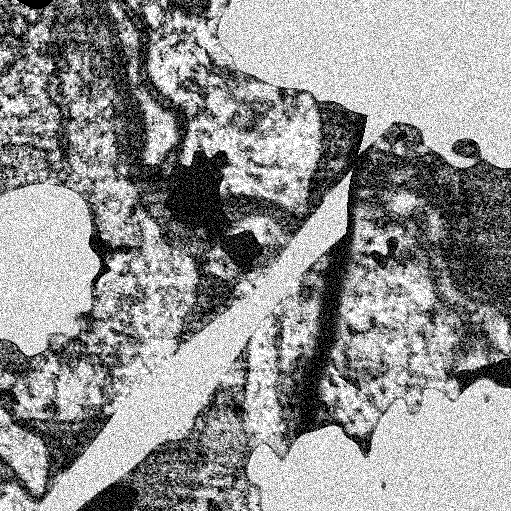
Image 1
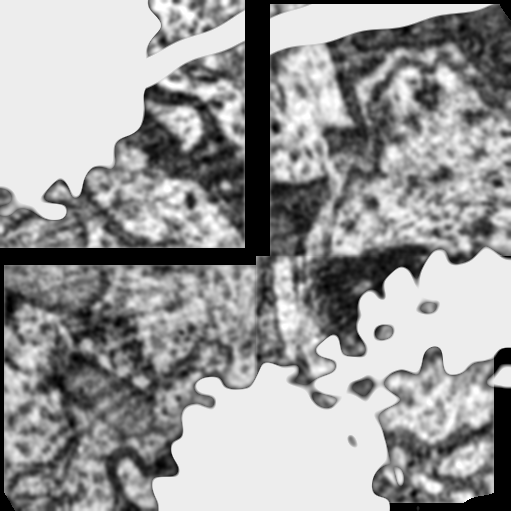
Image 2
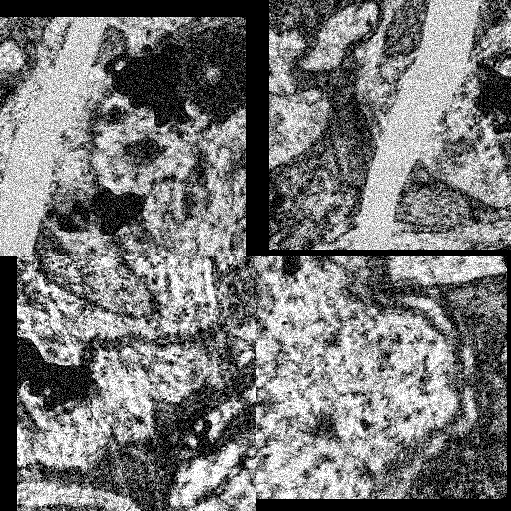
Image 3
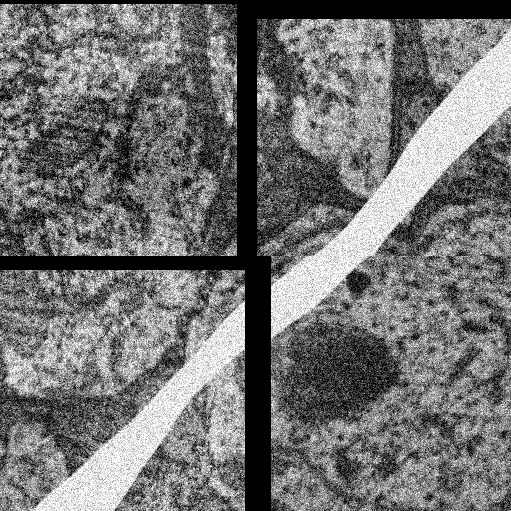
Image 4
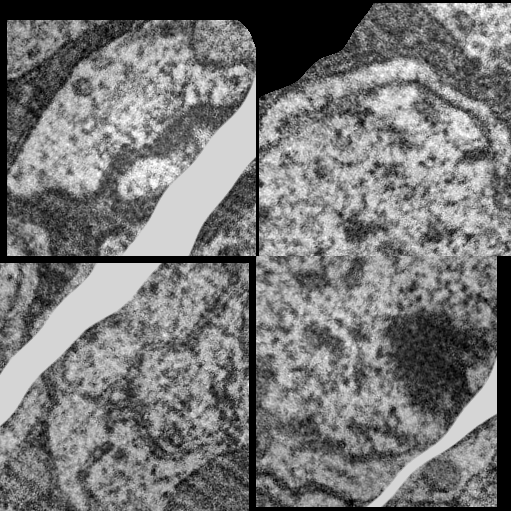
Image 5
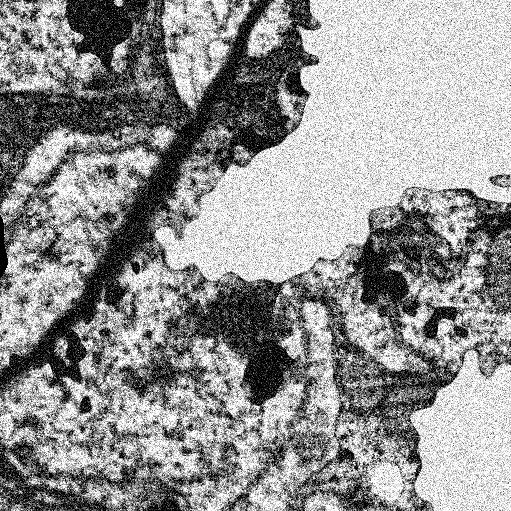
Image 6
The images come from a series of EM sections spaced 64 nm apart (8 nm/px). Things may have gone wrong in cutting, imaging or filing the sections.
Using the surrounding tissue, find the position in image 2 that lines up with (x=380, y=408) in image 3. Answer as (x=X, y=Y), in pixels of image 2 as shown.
(x=469, y=127)

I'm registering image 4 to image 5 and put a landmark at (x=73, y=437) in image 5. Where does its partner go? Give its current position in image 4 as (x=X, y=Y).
(x=145, y=343)

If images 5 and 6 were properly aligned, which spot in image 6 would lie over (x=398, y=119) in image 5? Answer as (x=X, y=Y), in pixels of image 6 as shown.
(x=83, y=201)

